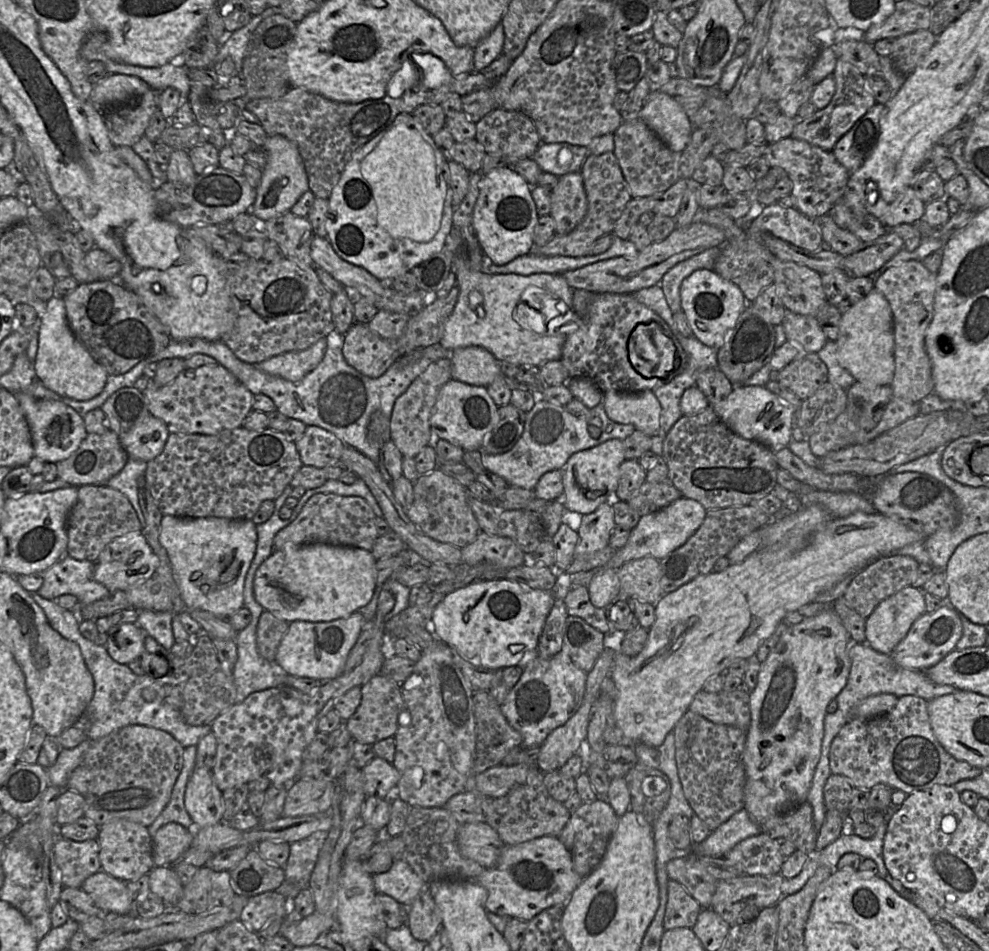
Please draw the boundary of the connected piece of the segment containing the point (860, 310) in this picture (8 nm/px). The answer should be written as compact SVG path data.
M875 288L842 314L836 340L839 364L865 386L890 385L895 371L894 327L889 302Z

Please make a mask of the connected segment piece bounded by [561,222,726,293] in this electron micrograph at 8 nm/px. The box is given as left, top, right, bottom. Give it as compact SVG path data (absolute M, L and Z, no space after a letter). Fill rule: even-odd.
M692 222L687 226L676 227L664 240L652 242L633 259L614 257L566 271L561 275L573 289L593 293L635 293L643 288L658 285L664 274L677 263L706 249L722 246L725 241L724 232L718 227L704 222Z

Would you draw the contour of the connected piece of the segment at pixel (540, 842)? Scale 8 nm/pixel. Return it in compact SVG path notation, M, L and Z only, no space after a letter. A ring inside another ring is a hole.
M543 836L517 845L504 845L495 866L475 881L487 890L486 910L499 916L530 921L543 910L565 905L584 878L576 873L569 850L556 836Z

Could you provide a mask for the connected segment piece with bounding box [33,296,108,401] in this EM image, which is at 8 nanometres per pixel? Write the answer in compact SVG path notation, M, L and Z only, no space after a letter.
M53 296L41 307L41 326L34 369L44 386L60 396L87 401L103 390L108 373L97 363L69 328L62 298Z

